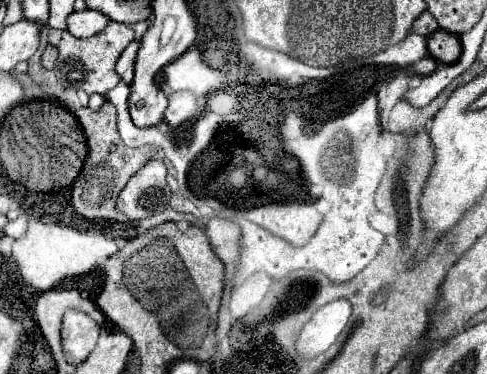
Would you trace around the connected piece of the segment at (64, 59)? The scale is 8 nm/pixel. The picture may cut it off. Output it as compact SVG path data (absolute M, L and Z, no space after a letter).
M108 22L108 28L104 28L104 32L80 40L74 38L68 30L48 30L48 44L58 48L58 60L54 64L54 74L60 82L64 82L66 86L72 86L76 90L84 90L86 94L102 94L106 96L108 90L112 90L118 82L120 76L114 70L116 60L120 58L120 54L124 52L124 48L134 40L134 32L128 24L120 24L120 22Z

